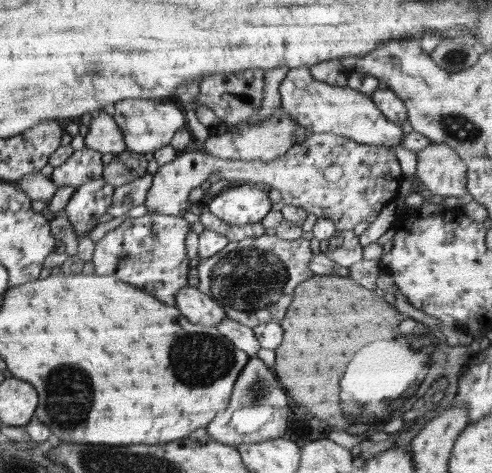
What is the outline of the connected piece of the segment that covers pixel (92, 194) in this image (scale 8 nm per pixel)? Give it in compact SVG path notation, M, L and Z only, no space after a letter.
M102 177L76 188L65 208L76 236L90 236L90 232L98 226L98 220L108 212L114 192L115 187Z

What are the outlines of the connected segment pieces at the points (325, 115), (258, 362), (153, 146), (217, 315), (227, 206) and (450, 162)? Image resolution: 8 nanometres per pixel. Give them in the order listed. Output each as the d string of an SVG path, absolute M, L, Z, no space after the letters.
M306 66L289 69L279 86L280 105L284 111L298 121L298 125L312 133L330 132L354 139L358 143L374 146L402 145L404 131L402 126L386 119L376 107L370 95L358 92L350 86L332 86L315 80Z
M252 357L238 375L226 411L219 413L206 428L210 436L228 446L258 444L278 437L284 437L288 426L288 392L278 382L276 374L260 357Z
M129 99L126 101L118 101L110 108L114 121L118 123L118 127L124 133L124 141L126 141L126 150L137 153L144 153L146 156L153 153L159 148L170 145L172 136L188 127L185 117L185 111L178 108L174 103L167 103L167 100L158 99Z
M189 285L178 290L176 306L190 322L202 326L216 327L227 317L220 303Z
M256 185L228 187L212 198L209 211L230 225L260 222L272 208L269 192Z
M443 143L428 144L424 150L416 153L417 157L417 176L428 190L433 194L440 196L456 196L462 198L466 194L470 197L467 191L467 166L466 163L458 156L455 150Z

